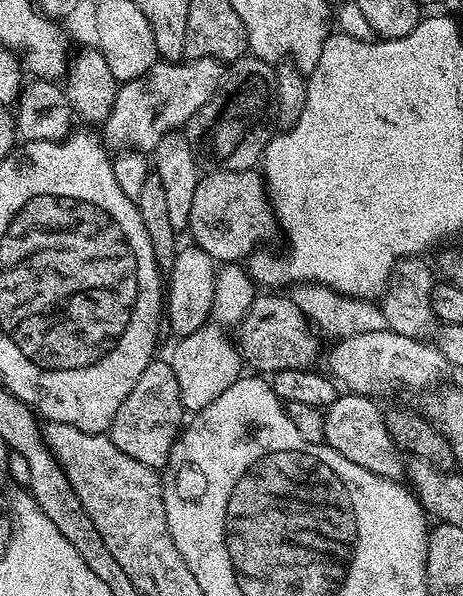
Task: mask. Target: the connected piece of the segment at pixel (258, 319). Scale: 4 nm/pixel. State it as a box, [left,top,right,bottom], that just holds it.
[237,294,321,374]

